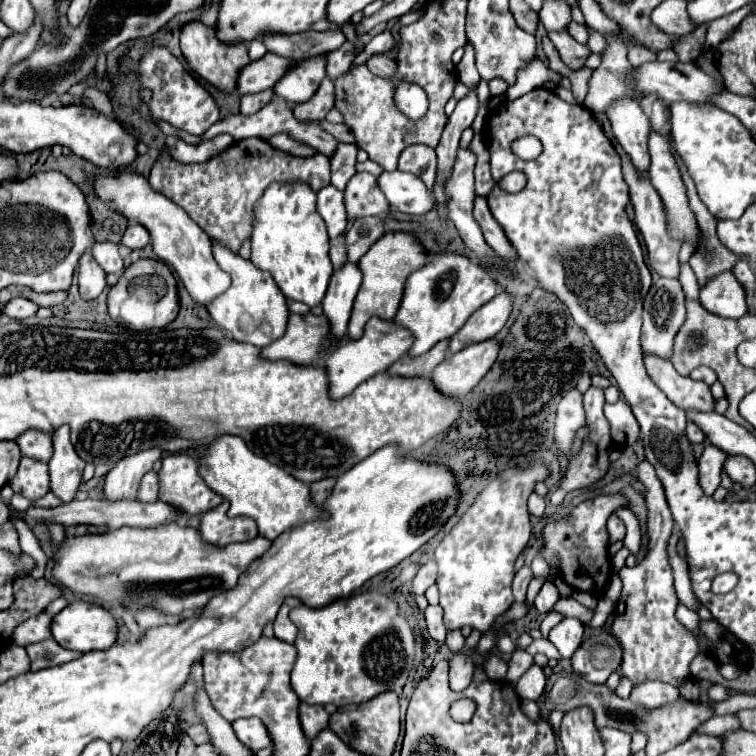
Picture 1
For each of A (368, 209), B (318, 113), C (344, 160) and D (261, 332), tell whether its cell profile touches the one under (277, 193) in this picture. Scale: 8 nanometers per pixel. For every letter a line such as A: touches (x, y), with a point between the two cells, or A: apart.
A: apart
B: apart
C: apart
D: touches (271, 275)

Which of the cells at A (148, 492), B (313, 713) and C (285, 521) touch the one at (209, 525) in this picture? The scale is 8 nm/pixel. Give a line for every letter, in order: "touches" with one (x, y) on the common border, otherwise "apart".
A: apart
B: apart
C: touches (240, 515)

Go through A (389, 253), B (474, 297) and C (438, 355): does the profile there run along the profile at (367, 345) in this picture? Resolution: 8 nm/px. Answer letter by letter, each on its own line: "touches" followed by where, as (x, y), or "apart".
A: touches (366, 323)
B: touches (406, 330)
C: touches (395, 362)

